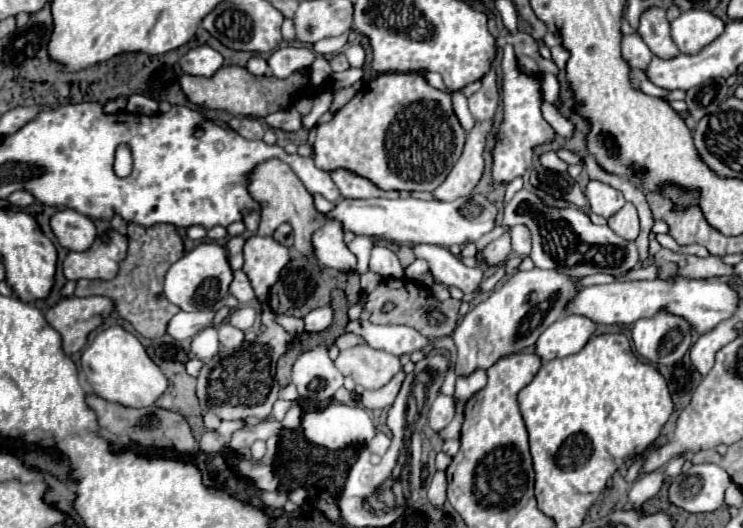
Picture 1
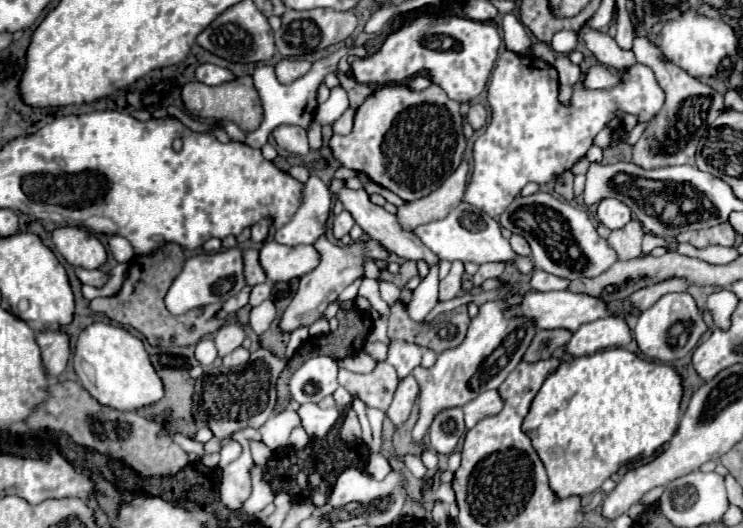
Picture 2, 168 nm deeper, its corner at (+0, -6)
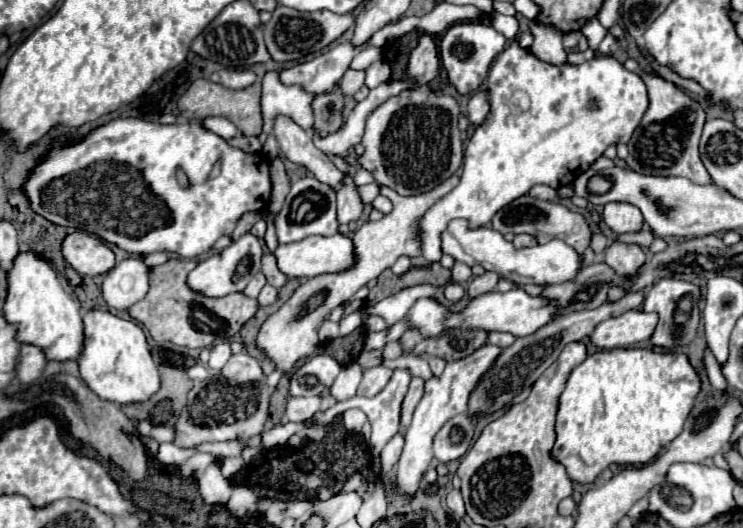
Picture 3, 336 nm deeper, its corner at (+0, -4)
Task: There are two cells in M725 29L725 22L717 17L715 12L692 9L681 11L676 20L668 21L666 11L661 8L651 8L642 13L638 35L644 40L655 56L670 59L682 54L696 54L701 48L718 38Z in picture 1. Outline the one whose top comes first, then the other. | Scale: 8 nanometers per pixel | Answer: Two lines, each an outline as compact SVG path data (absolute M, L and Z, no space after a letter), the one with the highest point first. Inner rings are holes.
M651 8L642 13L637 28L637 34L648 45L652 53L664 59L675 58L679 54L678 46L675 46L672 40L670 24L666 11L661 8Z
M692 9L681 11L678 18L671 21L670 27L679 53L696 54L724 32L725 22L715 12Z

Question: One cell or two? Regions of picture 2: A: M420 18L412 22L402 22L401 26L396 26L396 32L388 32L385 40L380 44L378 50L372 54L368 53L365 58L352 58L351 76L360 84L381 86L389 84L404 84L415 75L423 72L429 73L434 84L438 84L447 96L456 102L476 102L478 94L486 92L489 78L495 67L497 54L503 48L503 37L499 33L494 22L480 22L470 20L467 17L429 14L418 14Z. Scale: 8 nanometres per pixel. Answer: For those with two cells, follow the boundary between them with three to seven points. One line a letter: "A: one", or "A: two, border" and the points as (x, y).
A: one

